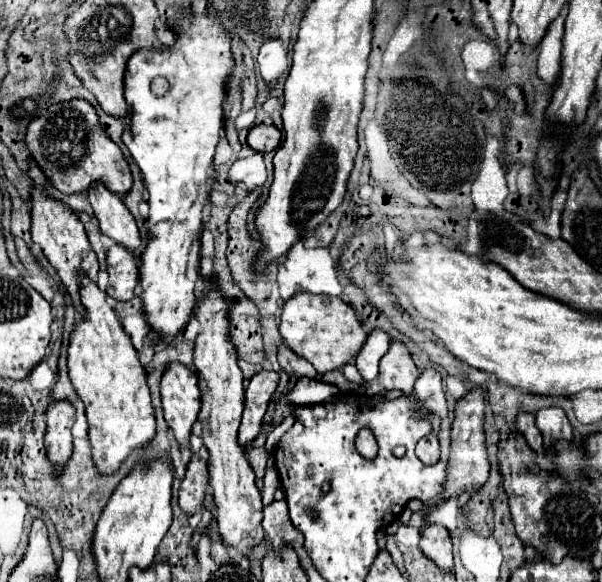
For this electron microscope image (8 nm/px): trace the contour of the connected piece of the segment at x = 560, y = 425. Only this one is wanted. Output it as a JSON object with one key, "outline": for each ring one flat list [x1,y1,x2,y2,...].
{"outline":[[549,407,537,411,537,427,545,437,545,445,551,445,553,441,573,439,573,427,565,415,563,409,559,407]]}

